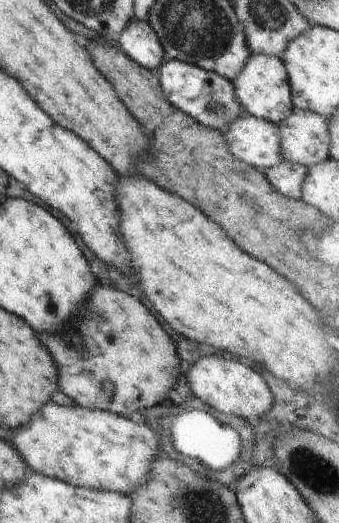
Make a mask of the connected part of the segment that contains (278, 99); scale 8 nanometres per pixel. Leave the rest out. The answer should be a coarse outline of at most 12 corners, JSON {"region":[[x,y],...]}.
{"region":[[251,54],[232,84],[248,115],[278,125],[294,110],[278,57]]}

